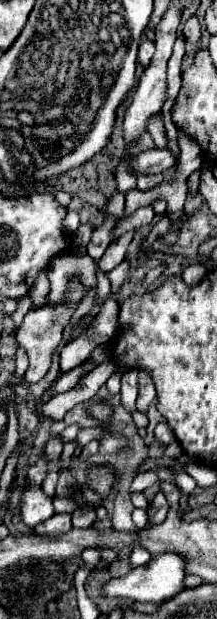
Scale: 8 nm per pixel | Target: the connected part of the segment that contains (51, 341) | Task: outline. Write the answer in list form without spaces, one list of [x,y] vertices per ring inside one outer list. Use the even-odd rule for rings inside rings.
[[[70,275],[66,297],[64,297],[62,303],[52,305],[52,307],[42,307],[42,309],[36,309],[36,311],[28,311],[24,315],[24,319],[22,319],[22,323],[16,331],[16,341],[28,351],[28,357],[30,357],[30,367],[26,371],[26,381],[28,383],[38,383],[48,373],[50,363],[52,363],[52,355],[54,355],[56,347],[62,343],[62,331],[72,321],[74,311],[78,309],[78,303],[84,299],[84,295],[86,295],[86,287],[82,285],[80,277]]]

